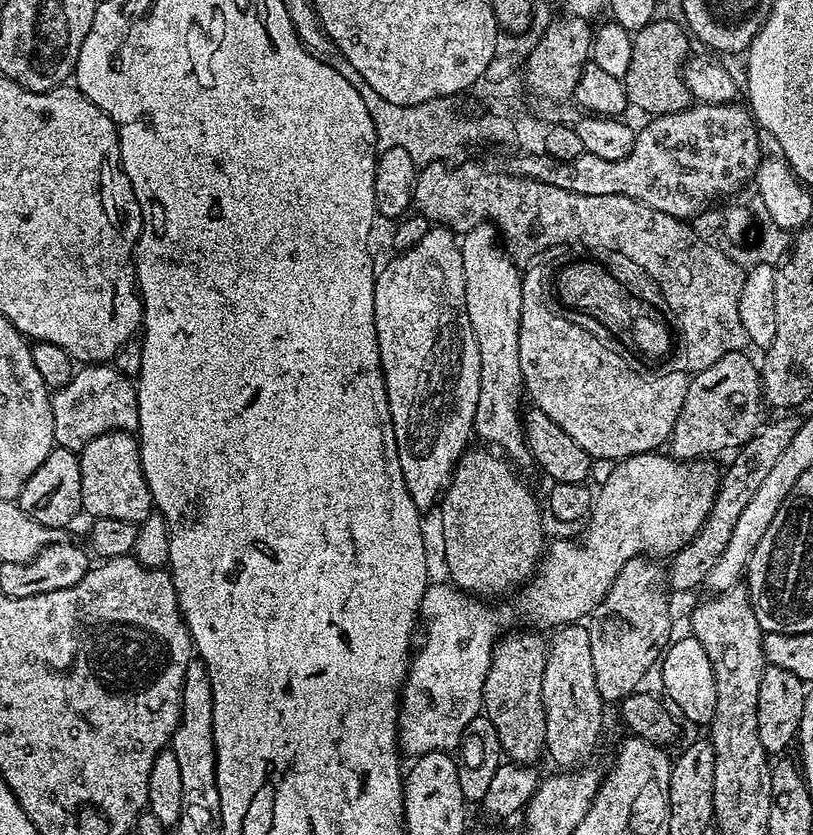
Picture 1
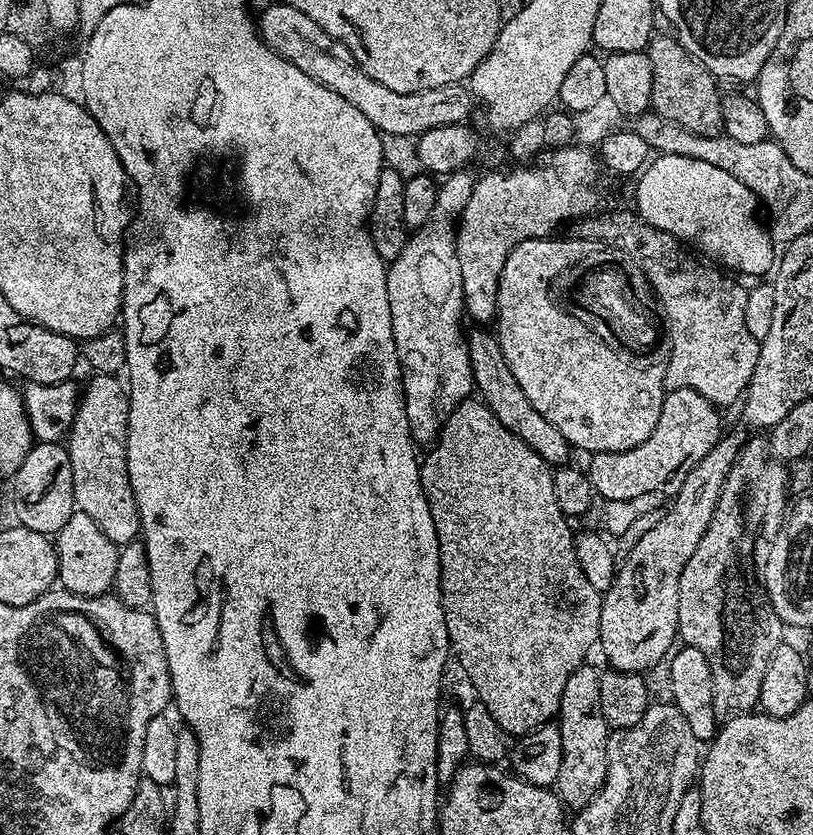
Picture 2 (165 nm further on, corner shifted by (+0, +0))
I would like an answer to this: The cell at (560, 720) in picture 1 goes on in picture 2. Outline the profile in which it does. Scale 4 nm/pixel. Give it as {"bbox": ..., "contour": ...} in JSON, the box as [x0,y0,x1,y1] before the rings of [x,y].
{"bbox":[554,662,610,810],"contour":[[[585,662],[566,678],[566,690],[562,690],[562,702],[558,713],[558,727],[562,734],[562,770],[554,791],[561,804],[568,810],[584,808],[595,798],[606,778],[606,742],[610,731],[606,718],[602,718],[602,702],[598,698],[600,672]]]}

